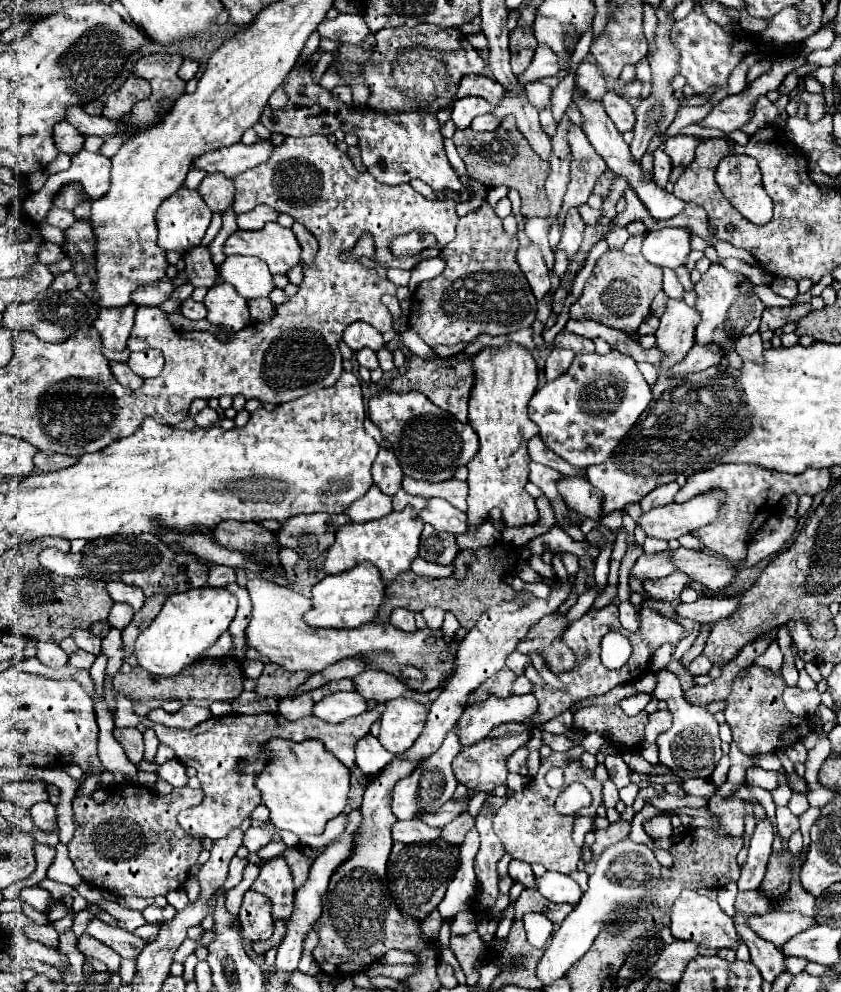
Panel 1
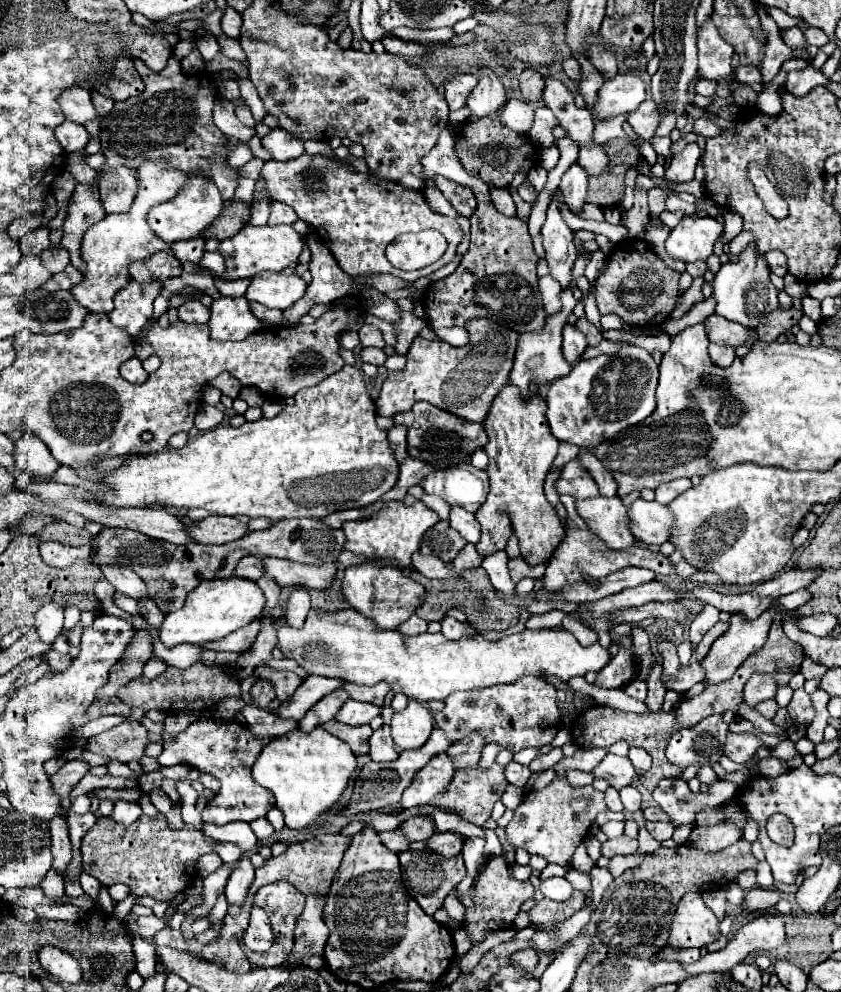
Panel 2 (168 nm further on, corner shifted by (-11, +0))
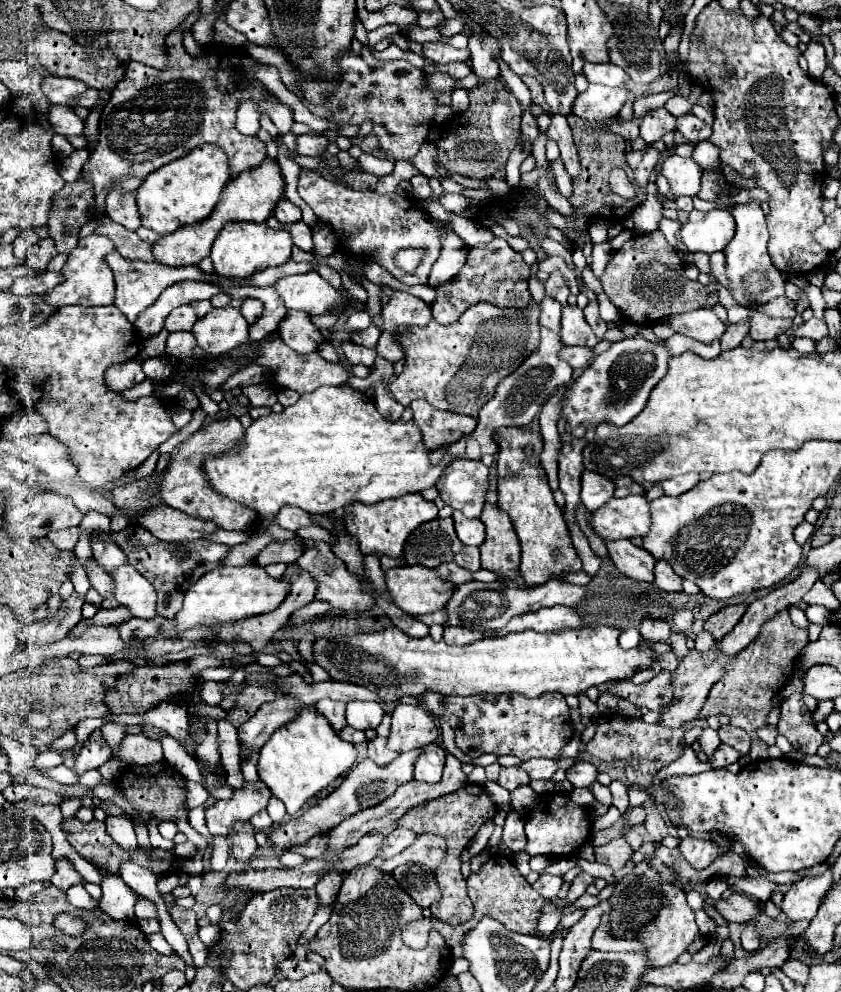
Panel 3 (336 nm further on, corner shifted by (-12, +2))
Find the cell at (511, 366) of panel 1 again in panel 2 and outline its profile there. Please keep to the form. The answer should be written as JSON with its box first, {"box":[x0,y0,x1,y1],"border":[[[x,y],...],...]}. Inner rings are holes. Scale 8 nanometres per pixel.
{"box":[476,384,566,566],"border":[[[506,384],[494,400],[494,406],[490,408],[490,414],[484,422],[488,434],[488,444],[484,446],[484,450],[490,458],[490,487],[486,502],[476,512],[476,520],[482,526],[482,538],[476,544],[476,550],[484,558],[498,550],[504,550],[514,528],[514,534],[520,544],[520,556],[530,566],[536,566],[552,558],[566,534],[556,510],[544,496],[544,478],[558,450],[558,440],[550,432],[544,412],[546,404],[538,394],[524,402],[518,390]],[[504,506],[508,514],[504,512]]]}

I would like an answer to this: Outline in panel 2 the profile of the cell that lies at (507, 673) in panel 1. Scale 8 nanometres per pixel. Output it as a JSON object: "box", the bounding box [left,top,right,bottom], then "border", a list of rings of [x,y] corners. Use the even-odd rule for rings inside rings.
{"box":[434,678,562,754],"border":[[[522,678],[522,682],[516,682],[514,686],[492,686],[450,694],[444,704],[444,710],[436,712],[434,720],[436,726],[444,730],[450,744],[460,742],[470,732],[482,730],[484,744],[498,744],[516,754],[522,748],[542,748],[550,744],[558,730],[562,730],[556,688],[542,678]]]}

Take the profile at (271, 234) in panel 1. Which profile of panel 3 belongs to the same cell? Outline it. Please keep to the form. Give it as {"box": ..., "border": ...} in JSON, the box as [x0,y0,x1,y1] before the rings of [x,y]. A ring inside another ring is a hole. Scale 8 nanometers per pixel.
{"box":[211,222,293,278],"border":[[[231,222],[225,224],[221,234],[215,238],[211,248],[211,260],[215,266],[215,274],[233,278],[233,276],[251,276],[253,272],[265,270],[267,266],[281,266],[289,260],[293,248],[291,234],[287,230],[275,230],[267,224],[255,222]]]}

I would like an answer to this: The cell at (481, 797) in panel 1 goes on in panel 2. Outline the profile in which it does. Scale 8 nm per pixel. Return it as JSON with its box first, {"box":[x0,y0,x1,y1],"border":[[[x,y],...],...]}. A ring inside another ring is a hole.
{"box":[462,838,486,878],"border":[[[468,838],[462,848],[462,856],[468,868],[468,876],[476,878],[482,872],[482,866],[486,862],[484,856],[484,840],[482,838]]]}

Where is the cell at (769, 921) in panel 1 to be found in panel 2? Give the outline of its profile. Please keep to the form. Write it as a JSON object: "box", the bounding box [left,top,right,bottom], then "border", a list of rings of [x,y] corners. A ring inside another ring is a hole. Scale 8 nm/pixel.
{"box":[682,914,786,976],"border":[[[760,914],[754,920],[750,920],[746,926],[742,926],[734,934],[734,938],[730,938],[730,942],[722,950],[718,950],[718,952],[706,952],[698,962],[682,964],[682,968],[690,976],[698,976],[698,974],[704,974],[704,972],[730,972],[750,952],[758,952],[758,950],[770,952],[770,950],[776,950],[778,946],[782,946],[784,942],[786,942],[786,934],[784,934],[784,922],[782,922],[782,918],[780,916],[774,916],[774,914]]]}

